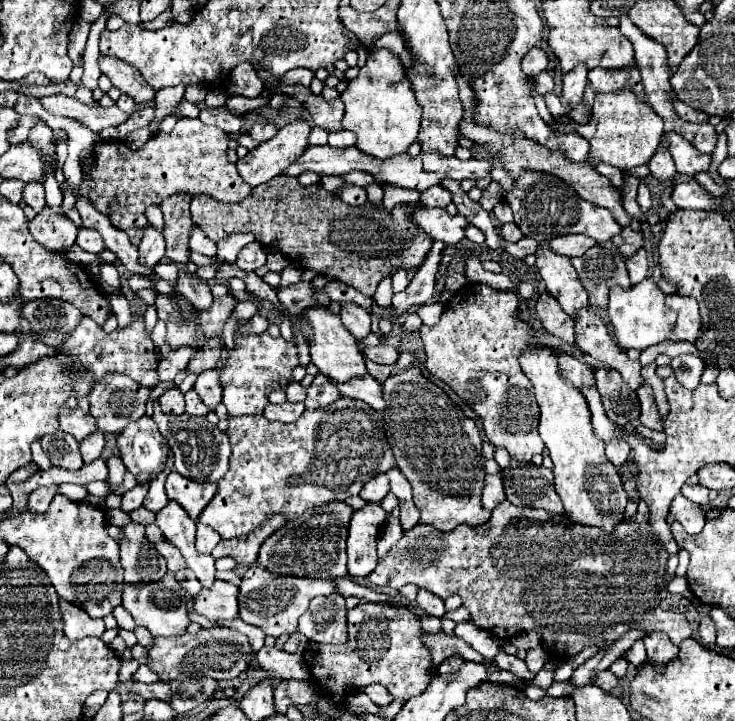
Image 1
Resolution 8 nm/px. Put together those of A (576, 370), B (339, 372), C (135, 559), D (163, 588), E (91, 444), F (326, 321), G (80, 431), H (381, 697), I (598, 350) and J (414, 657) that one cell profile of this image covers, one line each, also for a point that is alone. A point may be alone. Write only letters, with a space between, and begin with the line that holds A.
A
B F
C
D
E
G
H
I
J

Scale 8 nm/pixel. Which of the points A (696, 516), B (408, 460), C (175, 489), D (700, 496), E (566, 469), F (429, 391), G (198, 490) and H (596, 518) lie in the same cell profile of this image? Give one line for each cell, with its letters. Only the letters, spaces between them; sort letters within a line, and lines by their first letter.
A
B F
C G
D
E H

